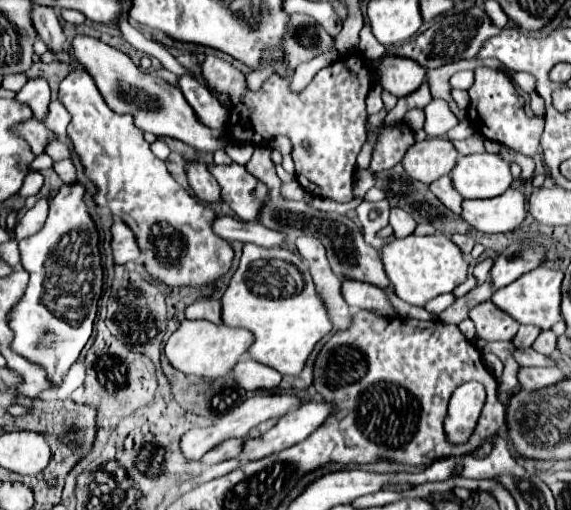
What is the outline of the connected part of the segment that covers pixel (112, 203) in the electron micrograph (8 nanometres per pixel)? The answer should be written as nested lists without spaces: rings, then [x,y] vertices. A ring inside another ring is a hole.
[[[75,69],[69,73],[61,85],[59,85],[59,101],[65,105],[65,109],[71,113],[71,123],[67,127],[67,135],[73,143],[73,151],[77,153],[85,177],[91,179],[97,187],[93,201],[97,207],[107,207],[113,215],[117,211],[127,213],[137,229],[137,245],[145,257],[145,271],[151,275],[153,281],[159,281],[167,287],[205,287],[209,283],[215,283],[223,275],[229,273],[233,263],[233,247],[229,241],[217,237],[213,233],[213,217],[215,211],[197,201],[189,195],[187,189],[183,189],[167,171],[165,163],[159,161],[151,149],[149,143],[143,139],[143,131],[133,125],[131,115],[117,115],[113,113],[107,103],[103,101],[101,93],[97,91],[93,79],[85,69]]]

